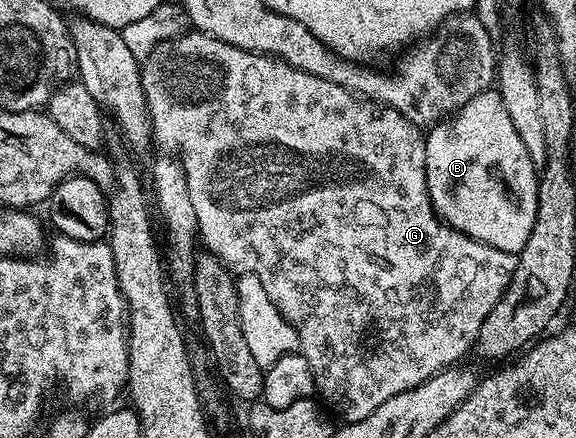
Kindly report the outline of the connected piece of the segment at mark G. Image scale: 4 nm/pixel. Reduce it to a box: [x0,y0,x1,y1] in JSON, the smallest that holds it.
[140,31,516,422]

